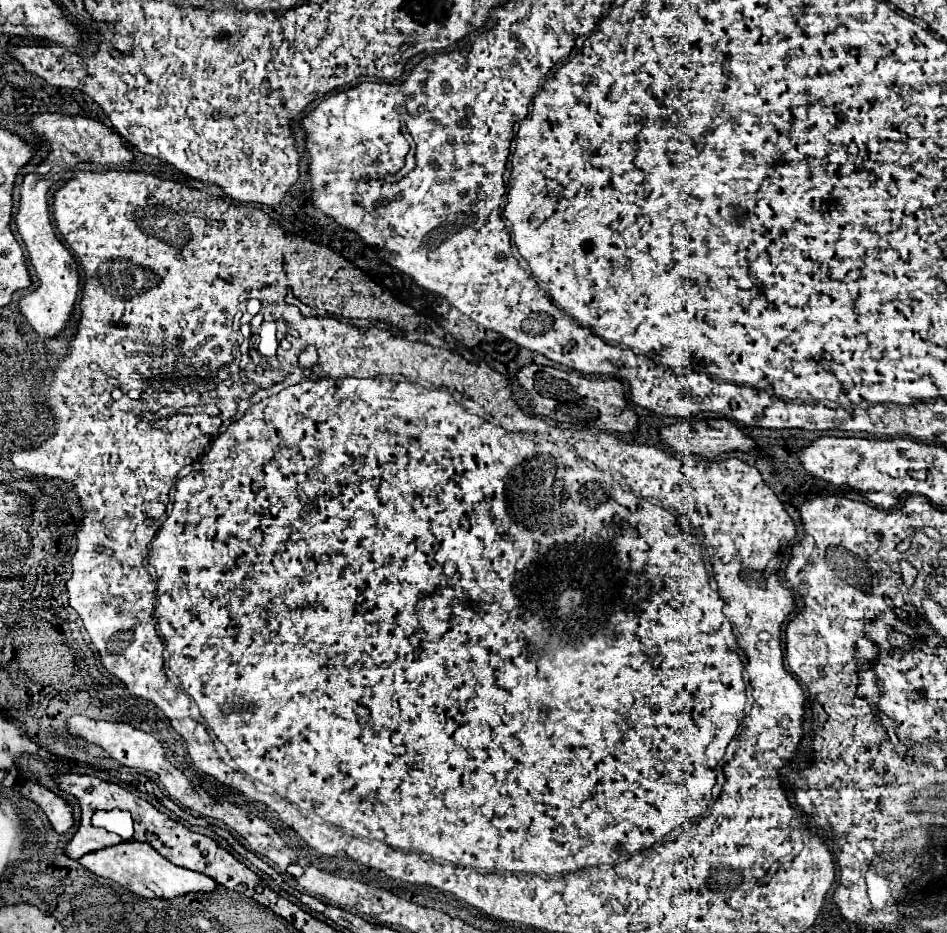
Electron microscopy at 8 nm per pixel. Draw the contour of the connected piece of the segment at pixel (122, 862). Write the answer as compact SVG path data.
M126 840L122 844L108 846L98 852L90 852L90 854L82 856L78 862L86 870L94 872L96 876L110 878L144 898L176 898L176 896L184 896L190 892L212 892L218 888L218 884L212 878L208 878L200 872L192 872L192 870L184 870L180 866L174 866L164 856L160 856L150 844L136 842L136 840Z

